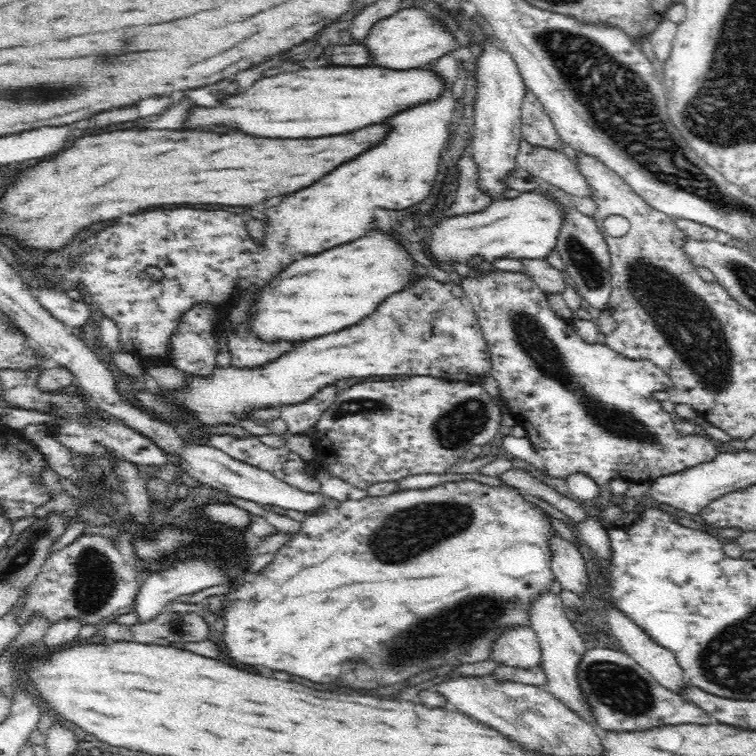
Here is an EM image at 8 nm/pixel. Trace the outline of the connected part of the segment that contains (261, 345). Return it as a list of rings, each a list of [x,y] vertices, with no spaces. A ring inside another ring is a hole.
[[[244,330],[244,334],[232,333],[229,340],[232,366],[238,368],[260,368],[276,360],[278,356],[290,352],[294,346],[294,343],[284,340],[264,341],[258,335],[252,334],[250,330]]]

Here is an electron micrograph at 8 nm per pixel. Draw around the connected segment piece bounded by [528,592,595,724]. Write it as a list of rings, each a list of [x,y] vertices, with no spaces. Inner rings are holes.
[[[552,592],[543,593],[530,604],[528,622],[534,633],[538,635],[538,643],[542,651],[542,670],[546,674],[546,686],[550,688],[554,696],[562,700],[575,713],[595,724],[590,718],[587,704],[579,696],[577,678],[575,678],[578,669],[578,654],[586,648],[586,644],[580,632],[567,618],[567,612],[568,609],[558,595]]]

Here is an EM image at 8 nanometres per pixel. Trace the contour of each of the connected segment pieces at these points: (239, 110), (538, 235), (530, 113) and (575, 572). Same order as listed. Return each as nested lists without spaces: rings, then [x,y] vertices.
[[[335,65],[336,68],[316,68],[316,70],[296,70],[272,78],[262,78],[250,86],[246,94],[224,98],[222,106],[216,108],[192,108],[188,116],[188,128],[208,126],[208,124],[224,124],[238,128],[242,132],[274,138],[274,136],[336,136],[338,132],[350,132],[350,128],[366,128],[378,124],[386,112],[394,112],[394,108],[402,108],[402,104],[410,104],[410,100],[422,100],[422,96],[434,96],[434,76],[426,76],[426,72],[418,72],[418,68],[410,70],[392,70],[386,67],[357,65]]]
[[[536,192],[521,193],[515,198],[491,200],[490,206],[480,212],[450,216],[440,226],[434,226],[428,240],[430,252],[438,262],[449,265],[458,261],[466,264],[474,256],[489,262],[497,258],[546,258],[556,249],[555,234],[561,221],[559,206]]]
[[[526,88],[521,111],[522,136],[532,146],[562,152],[562,139],[554,123],[543,110],[538,97]]]
[[[560,536],[552,540],[552,550],[549,550],[549,566],[551,574],[554,574],[564,589],[580,594],[586,590],[587,580],[583,572],[582,553]]]

